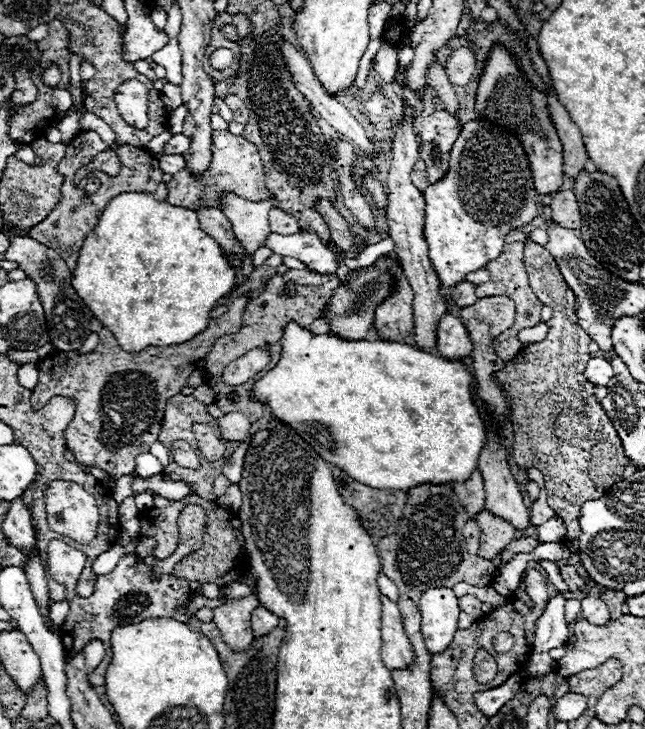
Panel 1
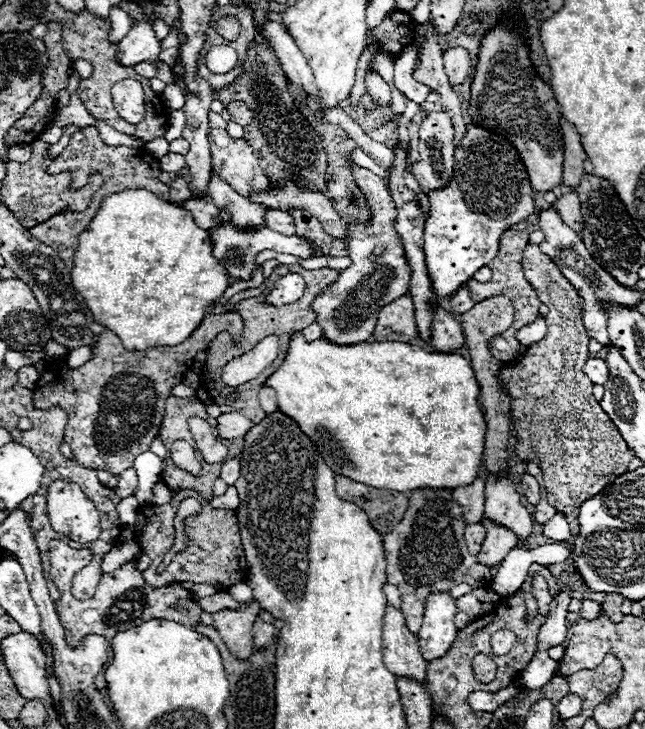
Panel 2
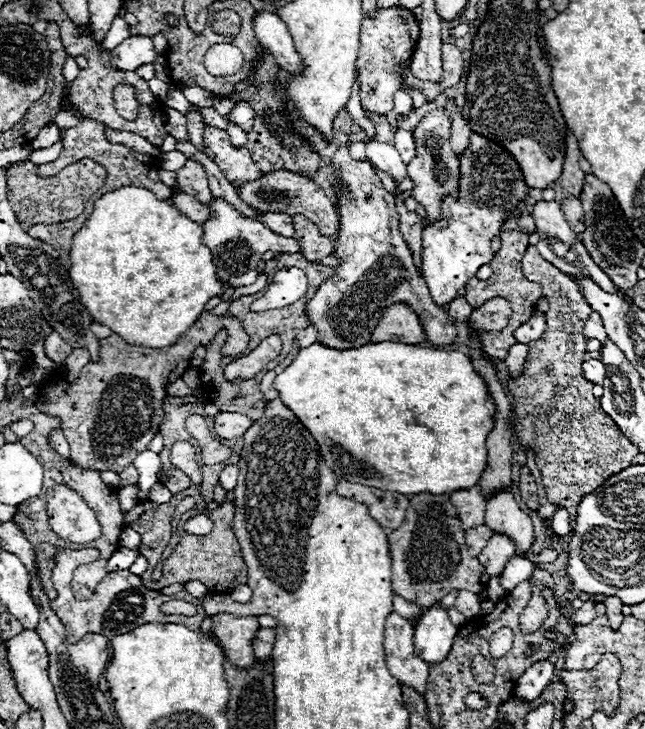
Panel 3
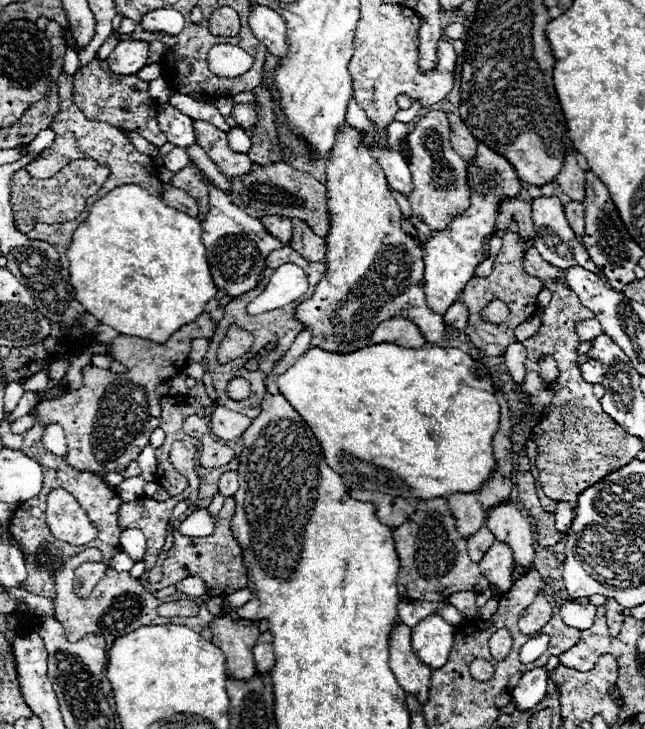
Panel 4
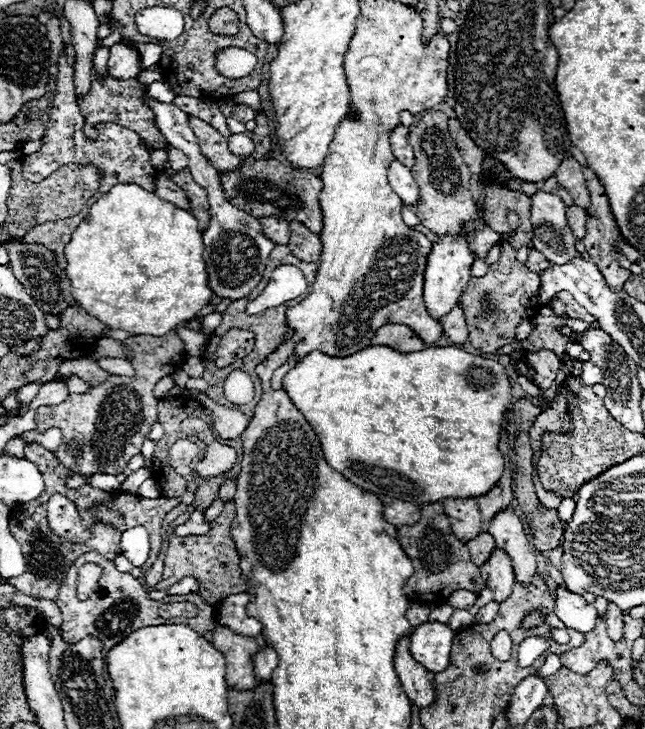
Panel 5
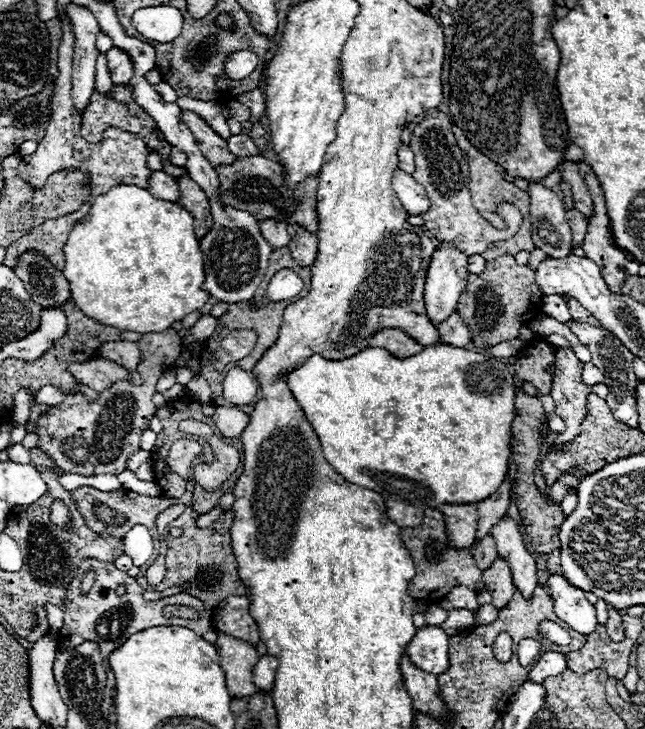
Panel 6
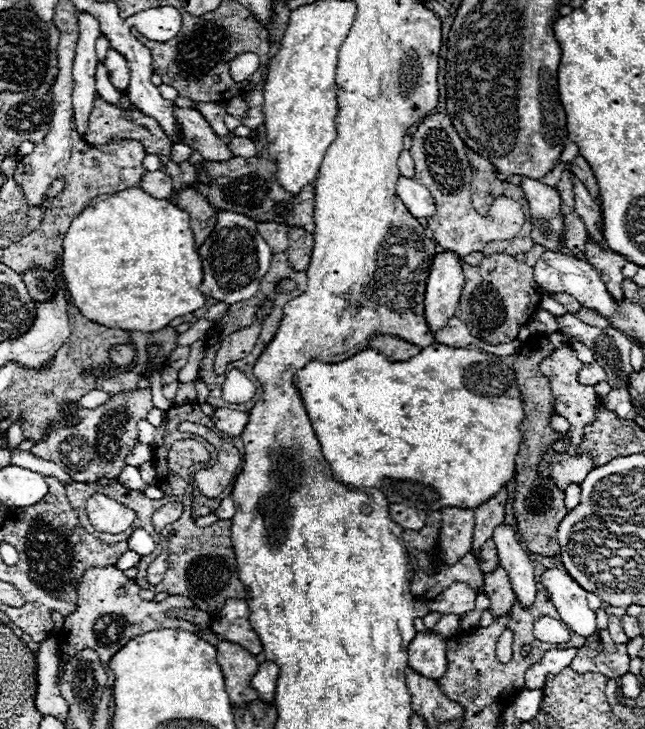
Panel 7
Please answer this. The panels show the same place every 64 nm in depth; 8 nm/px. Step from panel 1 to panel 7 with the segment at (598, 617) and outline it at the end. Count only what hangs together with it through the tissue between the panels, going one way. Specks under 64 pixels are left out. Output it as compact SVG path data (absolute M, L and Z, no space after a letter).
M550 568L542 574L544 590L550 594L556 612L560 614L562 622L580 636L594 634L596 628L596 614L588 608L586 590L582 590L564 570Z

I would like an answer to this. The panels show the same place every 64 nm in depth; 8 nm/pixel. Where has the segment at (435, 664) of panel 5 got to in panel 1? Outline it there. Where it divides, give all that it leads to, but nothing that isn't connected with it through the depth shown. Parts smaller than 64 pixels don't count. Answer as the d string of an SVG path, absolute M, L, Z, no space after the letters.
M428 588L420 596L422 614L422 636L430 654L442 652L454 638L458 630L458 598L452 588Z

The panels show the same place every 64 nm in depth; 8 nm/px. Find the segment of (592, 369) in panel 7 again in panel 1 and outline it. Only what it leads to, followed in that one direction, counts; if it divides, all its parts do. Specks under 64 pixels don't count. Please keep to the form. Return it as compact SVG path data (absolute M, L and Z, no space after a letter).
M592 358L586 364L586 378L594 384L594 386L608 386L608 382L614 378L614 370L612 364L604 358Z

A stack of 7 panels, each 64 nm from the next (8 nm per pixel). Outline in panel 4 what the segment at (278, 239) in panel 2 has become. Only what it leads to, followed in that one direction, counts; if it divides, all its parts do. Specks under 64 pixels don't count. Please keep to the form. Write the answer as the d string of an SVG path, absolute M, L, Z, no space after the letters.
M208 180L206 184L210 188L210 210L206 214L206 220L202 222L202 228L204 228L202 244L206 244L206 250L210 256L214 284L230 296L240 296L242 292L248 292L256 286L256 284L248 284L248 278L258 280L260 272L266 266L266 256L272 250L284 248L288 244L270 236L258 218L248 216L244 210L232 204L230 198L224 192L216 190Z

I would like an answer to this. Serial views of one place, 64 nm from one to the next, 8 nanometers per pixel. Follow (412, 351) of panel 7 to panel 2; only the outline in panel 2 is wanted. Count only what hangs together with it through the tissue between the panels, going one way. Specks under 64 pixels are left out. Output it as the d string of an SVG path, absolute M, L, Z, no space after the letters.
M410 292L380 308L374 336L378 342L410 342L418 338Z

